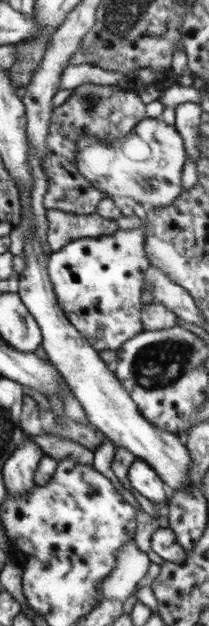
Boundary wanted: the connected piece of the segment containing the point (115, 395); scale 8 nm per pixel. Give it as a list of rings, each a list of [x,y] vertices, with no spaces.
[[[28,208],[28,220],[30,220],[30,227],[24,234],[24,256],[26,257],[26,268],[19,274],[19,289],[18,295],[27,310],[34,316],[35,321],[39,322],[40,330],[43,330],[44,335],[44,352],[51,362],[51,364],[61,373],[65,379],[71,393],[73,394],[84,409],[86,418],[93,424],[94,428],[102,432],[108,440],[112,441],[119,447],[126,448],[137,456],[138,459],[149,463],[159,473],[159,476],[165,483],[167,483],[170,491],[178,492],[184,490],[190,484],[190,470],[192,468],[191,451],[188,450],[186,443],[180,438],[178,434],[162,430],[153,424],[148,418],[139,410],[138,404],[130,392],[123,386],[120,379],[115,375],[112,366],[108,366],[102,358],[100,358],[99,351],[88,342],[80,334],[79,329],[68,320],[65,312],[62,310],[62,304],[59,303],[58,296],[55,294],[55,287],[52,286],[50,272],[47,267],[50,265],[50,257],[46,254],[43,244],[38,239],[37,229],[34,227],[34,213],[31,208]]]

